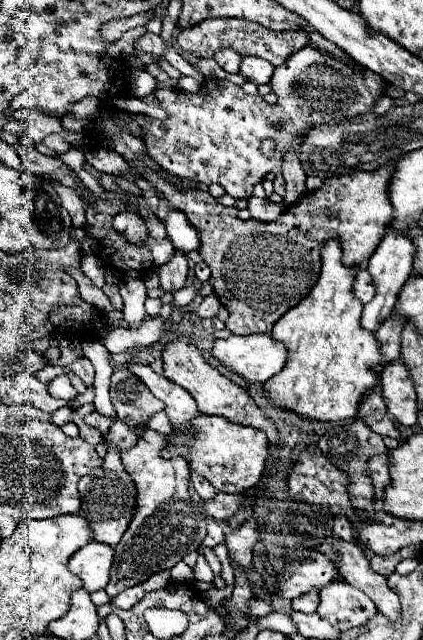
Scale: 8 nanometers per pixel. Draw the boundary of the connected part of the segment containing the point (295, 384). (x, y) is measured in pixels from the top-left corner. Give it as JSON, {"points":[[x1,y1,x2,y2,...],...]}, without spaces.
{"points":[[336,239,322,247,322,273,316,287,272,329,272,337,284,343,288,351,284,369,262,383,272,407,292,411,310,421,354,419,360,397,378,383,380,377,370,369,380,363,382,355,376,337,360,327,364,305,352,295,356,271,356,267,344,267]]}

